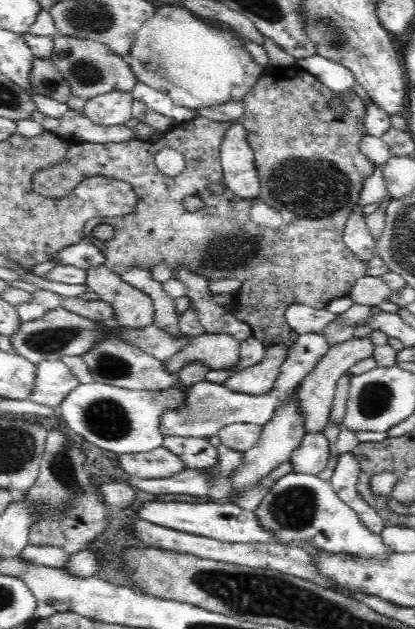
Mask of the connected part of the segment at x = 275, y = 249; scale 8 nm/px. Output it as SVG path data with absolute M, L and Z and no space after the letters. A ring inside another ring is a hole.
M296 65L281 67L278 74L262 76L252 86L252 90L248 90L244 102L245 114L236 123L246 129L250 149L255 154L261 189L254 200L238 198L227 186L222 194L206 190L206 185L210 182L224 183L221 147L225 133L234 123L221 124L204 117L178 122L175 127L163 132L162 138L154 145L148 145L142 140L69 144L62 162L34 173L32 188L43 196L62 199L85 178L102 175L127 182L136 193L136 209L130 215L122 217L90 219L84 227L85 239L96 245L106 257L104 265L119 275L134 265L151 270L158 263L168 263L173 276L176 276L182 265L186 265L208 282L215 278L236 278L241 282L241 287L232 306L228 306L228 311L252 327L252 336L264 348L270 344L285 344L288 352L294 343L289 338L291 326L285 319L285 310L294 303L324 309L329 300L348 295L358 278L366 275L366 270L370 268L370 263L358 259L343 241L346 221L358 206L362 183L375 169L375 164L360 149L367 134L364 122L367 108L353 91L338 95ZM333 98L338 98L347 107L344 114L331 110L329 103ZM167 147L184 155L184 172L178 176L166 176L156 166L156 154ZM190 197L198 197L204 202L202 211L187 212L182 202ZM256 202L268 202L282 214L280 228L258 226L250 220L250 206ZM97 224L111 224L114 227L115 233L111 240L100 241L94 237L92 228Z

